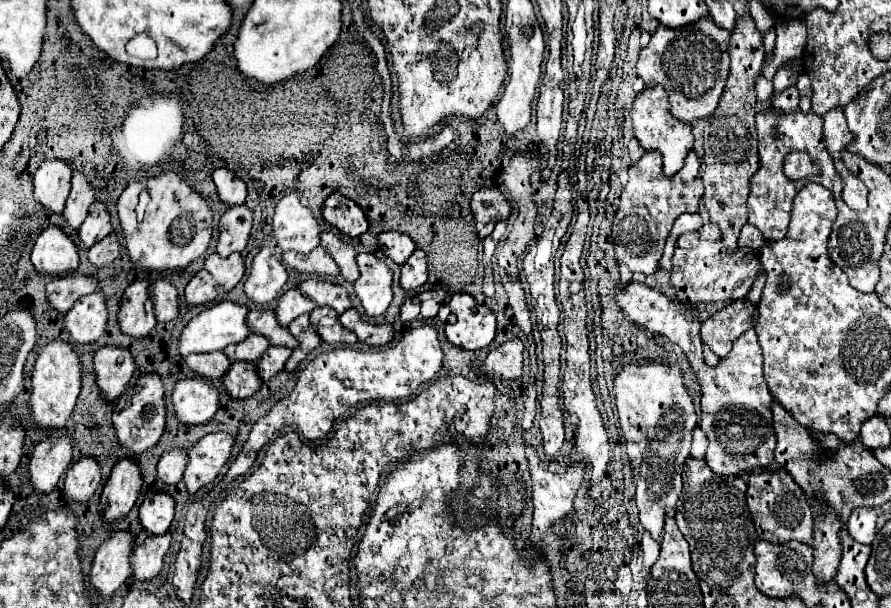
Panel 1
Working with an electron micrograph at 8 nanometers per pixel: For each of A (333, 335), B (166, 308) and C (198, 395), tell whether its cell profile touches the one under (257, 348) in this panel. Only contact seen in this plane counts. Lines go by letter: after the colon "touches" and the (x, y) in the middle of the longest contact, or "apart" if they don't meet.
A: apart
B: apart
C: apart

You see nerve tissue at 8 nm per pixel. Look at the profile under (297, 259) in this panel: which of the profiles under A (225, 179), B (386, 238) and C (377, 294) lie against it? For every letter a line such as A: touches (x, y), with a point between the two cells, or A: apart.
A: apart
B: apart
C: apart

